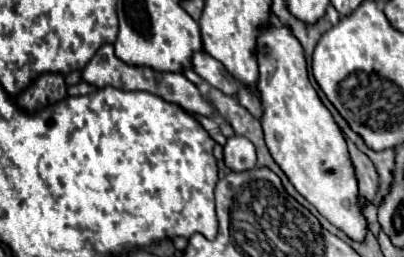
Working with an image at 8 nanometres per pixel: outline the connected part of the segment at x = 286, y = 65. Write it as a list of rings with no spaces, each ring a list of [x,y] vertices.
[[[267,23],[259,29],[257,45],[263,51],[263,55],[257,55],[259,63],[259,101],[263,107],[261,115],[261,127],[265,135],[267,149],[275,163],[283,169],[283,173],[289,177],[293,187],[335,227],[339,227],[343,233],[347,233],[355,241],[363,241],[365,237],[365,217],[361,215],[357,207],[357,179],[355,169],[347,153],[347,145],[343,139],[343,133],[339,131],[337,123],[333,121],[329,109],[321,103],[317,91],[311,87],[309,73],[307,73],[307,61],[303,55],[303,47],[299,47],[299,39],[291,35],[289,27],[283,27],[281,23]]]

